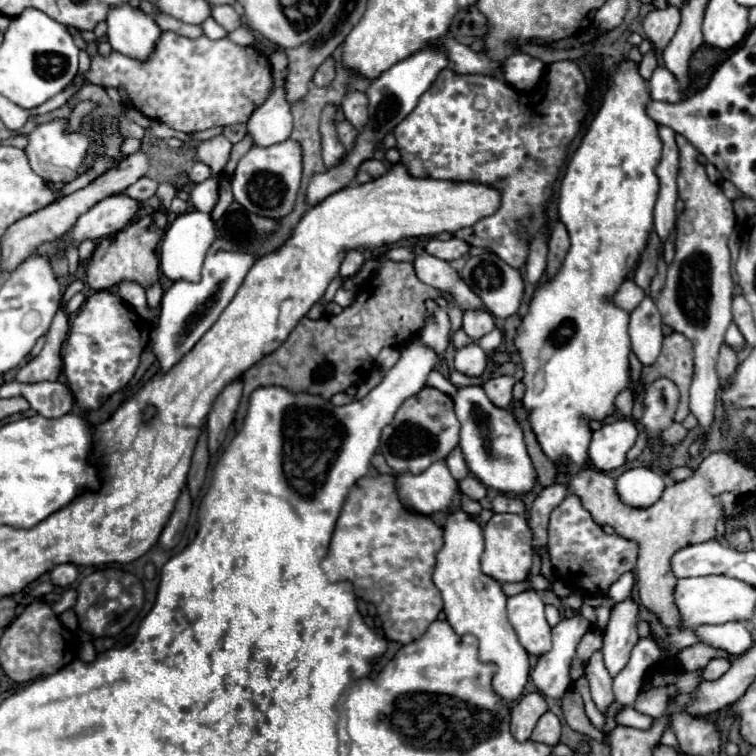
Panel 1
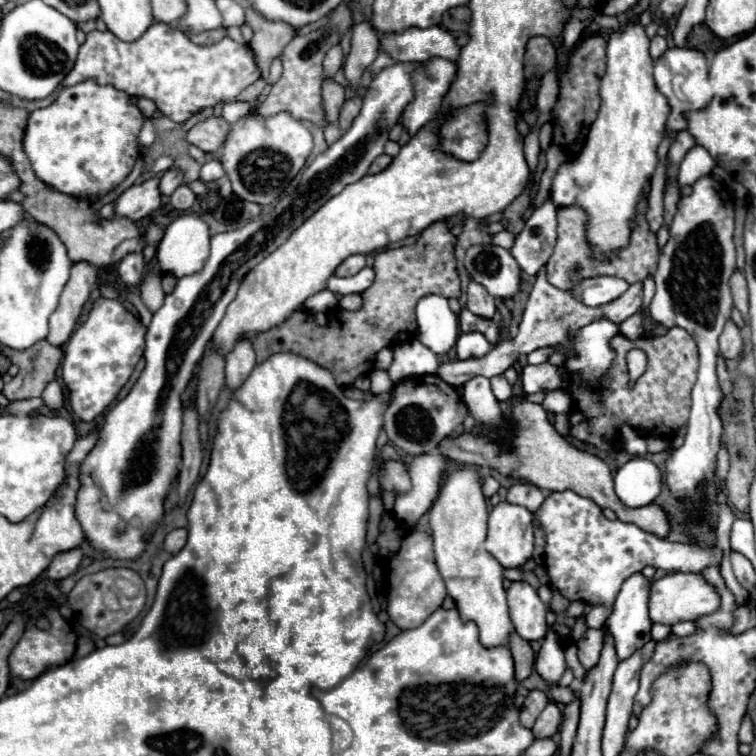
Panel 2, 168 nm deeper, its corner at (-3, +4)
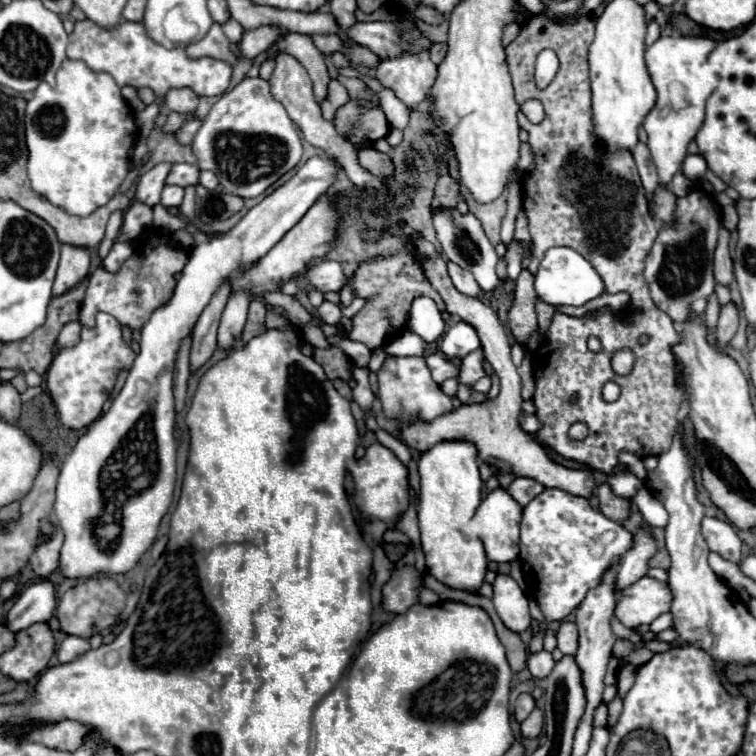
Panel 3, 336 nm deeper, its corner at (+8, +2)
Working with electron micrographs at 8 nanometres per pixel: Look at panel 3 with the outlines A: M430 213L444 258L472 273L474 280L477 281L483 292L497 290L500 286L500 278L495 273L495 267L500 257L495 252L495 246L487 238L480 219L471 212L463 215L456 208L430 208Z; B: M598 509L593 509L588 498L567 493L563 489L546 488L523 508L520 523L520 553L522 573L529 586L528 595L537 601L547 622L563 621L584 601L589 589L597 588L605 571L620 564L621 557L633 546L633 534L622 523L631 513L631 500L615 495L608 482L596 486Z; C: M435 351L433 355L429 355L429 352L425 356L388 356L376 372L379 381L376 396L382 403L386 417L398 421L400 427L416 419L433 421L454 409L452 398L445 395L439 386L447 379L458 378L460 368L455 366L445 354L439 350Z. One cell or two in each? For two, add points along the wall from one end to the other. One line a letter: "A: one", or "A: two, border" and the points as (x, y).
A: one
B: two, border (597, 509), (608, 518), (621, 524)
C: two, border (424, 356), (430, 376), (439, 385)

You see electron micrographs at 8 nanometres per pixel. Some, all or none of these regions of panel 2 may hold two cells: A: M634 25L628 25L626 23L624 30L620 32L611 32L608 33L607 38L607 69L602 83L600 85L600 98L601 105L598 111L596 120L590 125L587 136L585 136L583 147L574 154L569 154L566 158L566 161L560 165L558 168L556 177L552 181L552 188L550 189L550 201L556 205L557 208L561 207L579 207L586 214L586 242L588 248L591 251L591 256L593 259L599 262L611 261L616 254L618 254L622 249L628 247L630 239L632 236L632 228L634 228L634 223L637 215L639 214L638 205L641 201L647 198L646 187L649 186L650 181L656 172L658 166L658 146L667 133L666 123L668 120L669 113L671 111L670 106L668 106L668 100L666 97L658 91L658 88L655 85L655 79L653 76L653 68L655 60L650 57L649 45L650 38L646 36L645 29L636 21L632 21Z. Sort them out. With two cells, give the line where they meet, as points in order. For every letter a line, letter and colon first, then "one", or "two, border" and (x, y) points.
A: one

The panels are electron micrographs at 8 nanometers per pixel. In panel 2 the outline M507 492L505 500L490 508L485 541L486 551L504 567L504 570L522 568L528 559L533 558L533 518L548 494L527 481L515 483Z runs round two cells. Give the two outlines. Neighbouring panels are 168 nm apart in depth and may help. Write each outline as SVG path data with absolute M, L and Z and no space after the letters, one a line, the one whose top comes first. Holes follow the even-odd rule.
M527 481L525 483L515 483L507 492L506 502L526 507L532 514L535 514L535 512L540 509L548 494L538 489L535 485L529 484Z
M505 500L490 508L485 548L504 570L522 568L528 559L533 558L533 518L534 514L526 507L513 505Z

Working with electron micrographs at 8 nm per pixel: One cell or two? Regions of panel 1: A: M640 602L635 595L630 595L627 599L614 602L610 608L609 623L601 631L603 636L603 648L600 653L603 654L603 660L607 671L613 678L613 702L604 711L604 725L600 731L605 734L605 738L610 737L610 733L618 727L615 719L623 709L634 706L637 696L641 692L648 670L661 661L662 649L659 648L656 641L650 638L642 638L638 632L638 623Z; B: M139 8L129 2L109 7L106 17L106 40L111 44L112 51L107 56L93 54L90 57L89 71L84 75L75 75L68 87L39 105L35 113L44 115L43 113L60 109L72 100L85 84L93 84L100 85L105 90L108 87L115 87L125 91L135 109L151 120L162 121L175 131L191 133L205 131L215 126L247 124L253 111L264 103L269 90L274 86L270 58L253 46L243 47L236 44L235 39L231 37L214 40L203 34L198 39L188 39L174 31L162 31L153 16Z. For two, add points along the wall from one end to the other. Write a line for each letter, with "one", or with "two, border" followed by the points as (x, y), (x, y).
A: two, border (640, 636), (632, 647), (626, 664), (614, 678)
B: two, border (162, 31), (152, 51), (144, 59), (134, 58), (118, 50), (112, 50)

